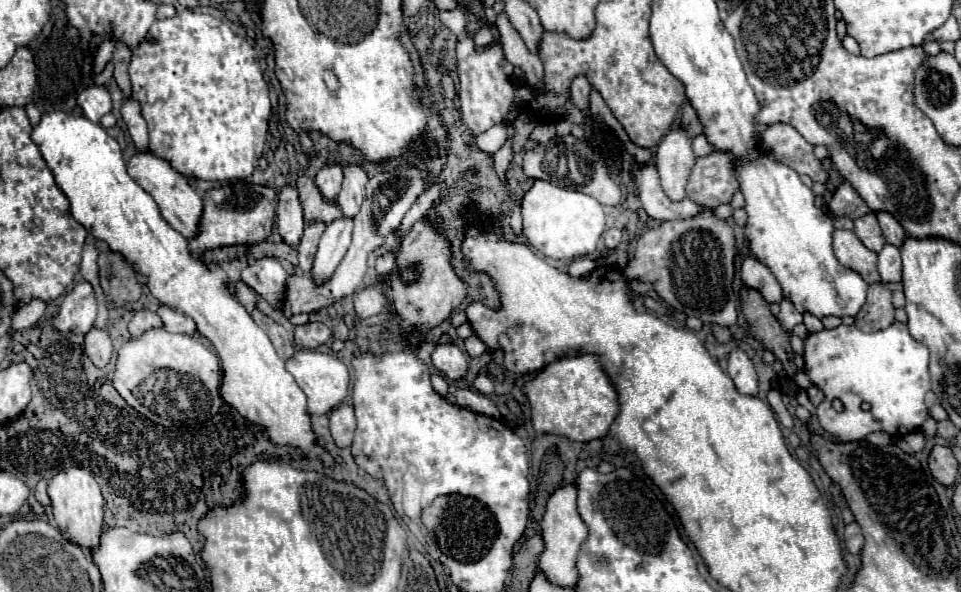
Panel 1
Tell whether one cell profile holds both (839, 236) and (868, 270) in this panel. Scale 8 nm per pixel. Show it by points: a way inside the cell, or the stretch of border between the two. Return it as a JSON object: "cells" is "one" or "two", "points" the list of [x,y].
{"cells":"one","points":[[848,244]]}

